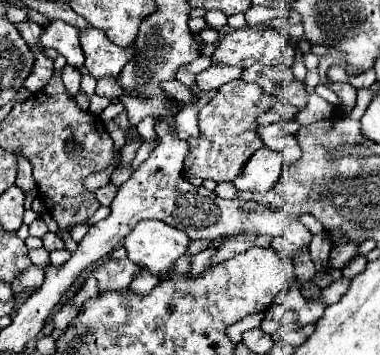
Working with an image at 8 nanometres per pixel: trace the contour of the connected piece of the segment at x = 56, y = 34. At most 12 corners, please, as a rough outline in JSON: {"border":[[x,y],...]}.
{"border":[[52,21],[40,35],[40,47],[56,49],[70,65],[84,67],[80,31]]}

